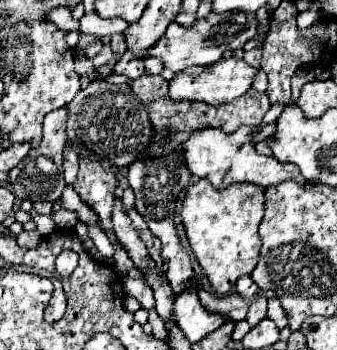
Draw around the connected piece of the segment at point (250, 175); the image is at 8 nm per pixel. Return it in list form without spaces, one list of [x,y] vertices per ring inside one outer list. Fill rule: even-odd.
[[[241,126],[235,134],[225,134],[223,130],[199,130],[185,142],[185,158],[187,158],[187,168],[195,178],[207,178],[215,188],[223,190],[231,184],[237,182],[249,182],[259,186],[261,190],[267,190],[269,186],[277,186],[287,180],[301,184],[301,186],[313,186],[317,184],[315,180],[301,178],[301,172],[295,166],[277,162],[273,156],[263,156],[255,150],[253,146],[253,136],[259,128],[257,126]]]

